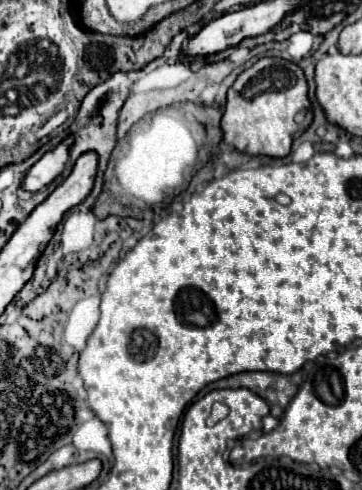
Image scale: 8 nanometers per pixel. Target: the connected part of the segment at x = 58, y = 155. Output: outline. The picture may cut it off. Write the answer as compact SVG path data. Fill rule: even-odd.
M67 135L27 171L21 189L33 193L33 191L41 191L41 187L49 187L49 183L53 183L65 171L65 163L69 161L71 147L73 147L73 135Z

